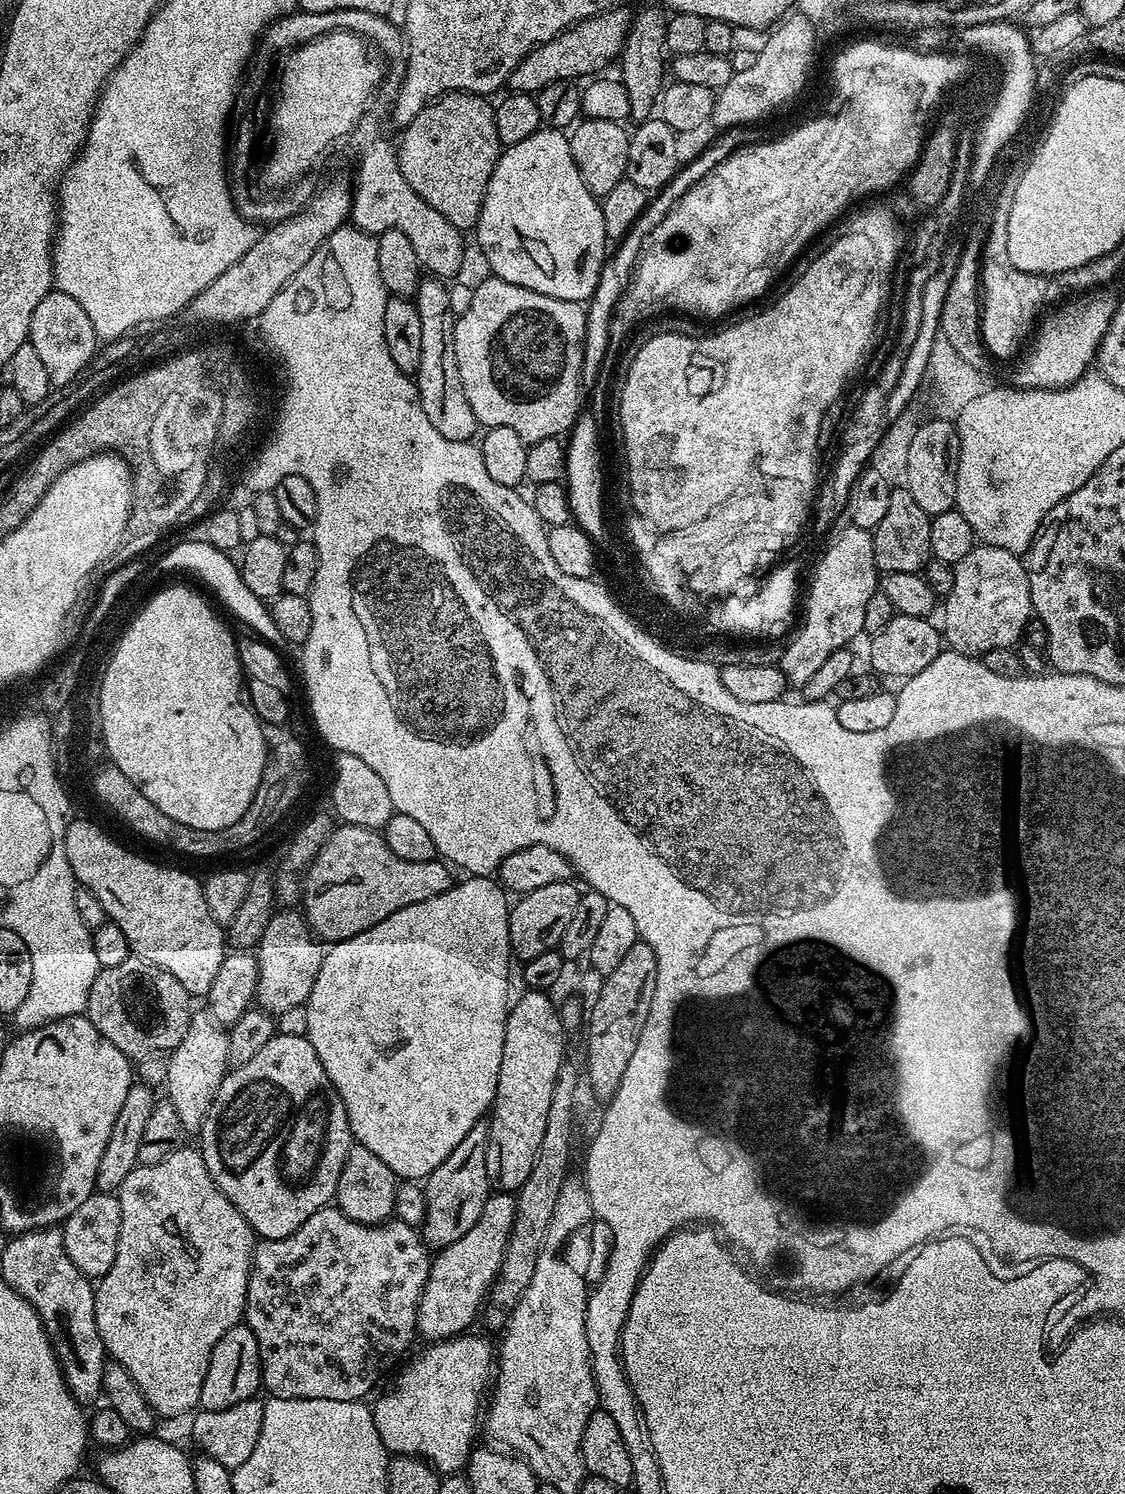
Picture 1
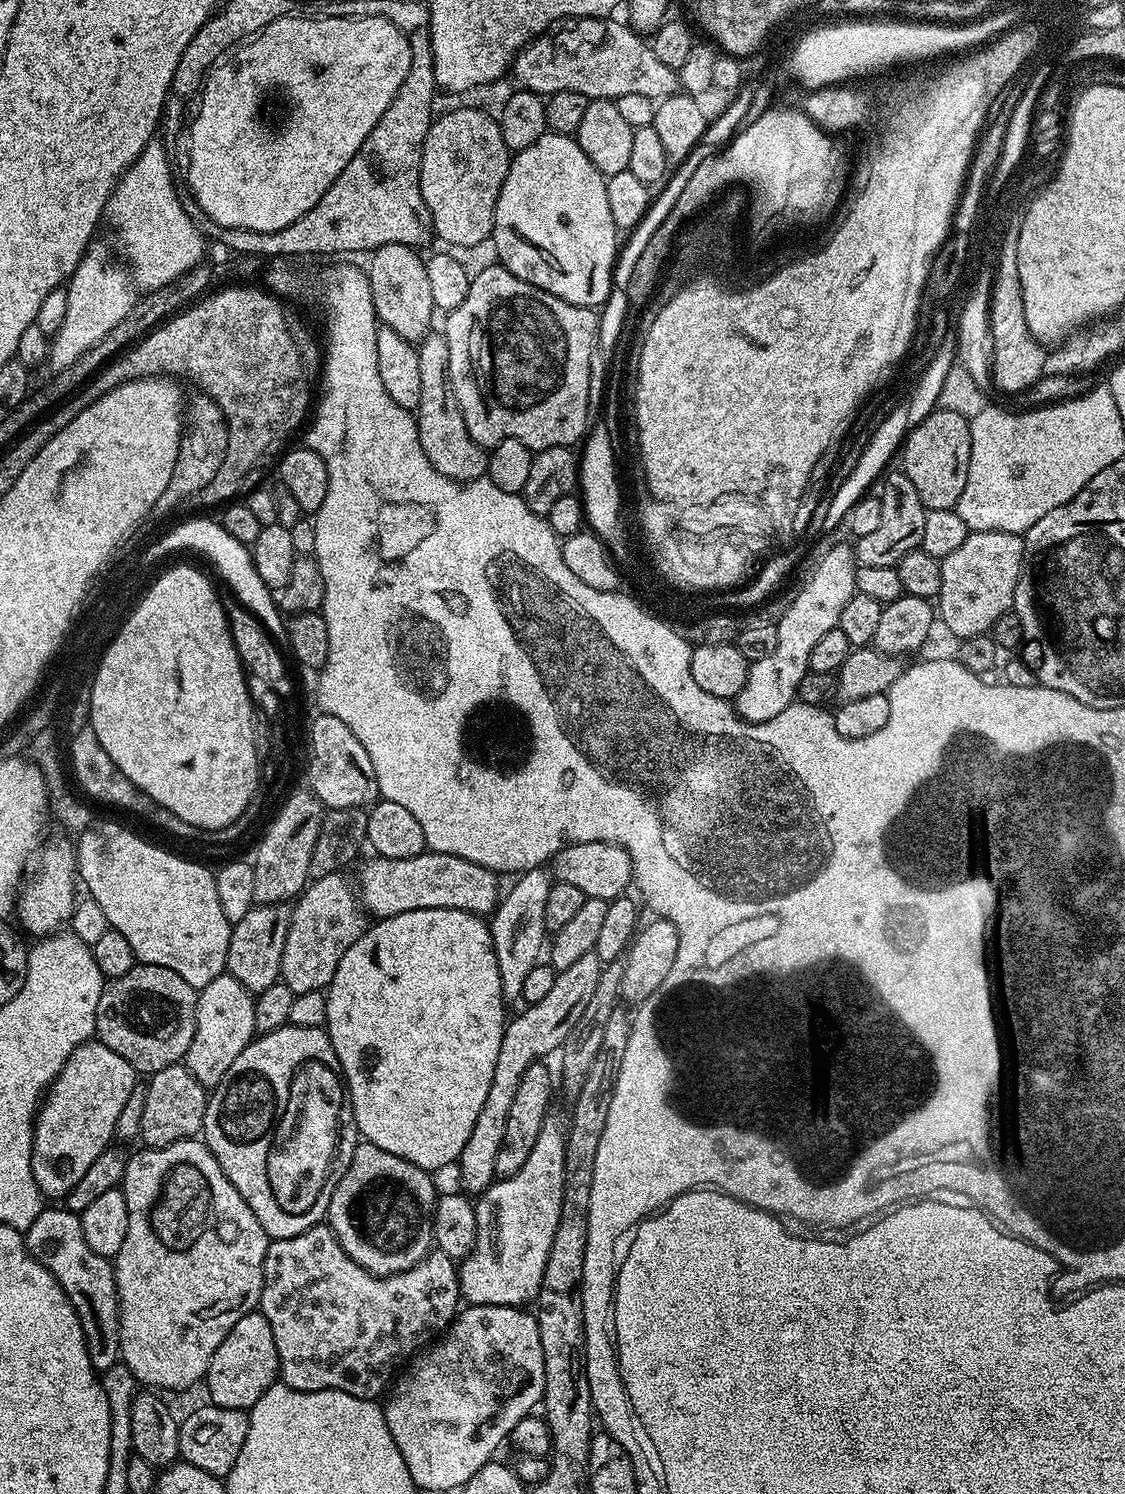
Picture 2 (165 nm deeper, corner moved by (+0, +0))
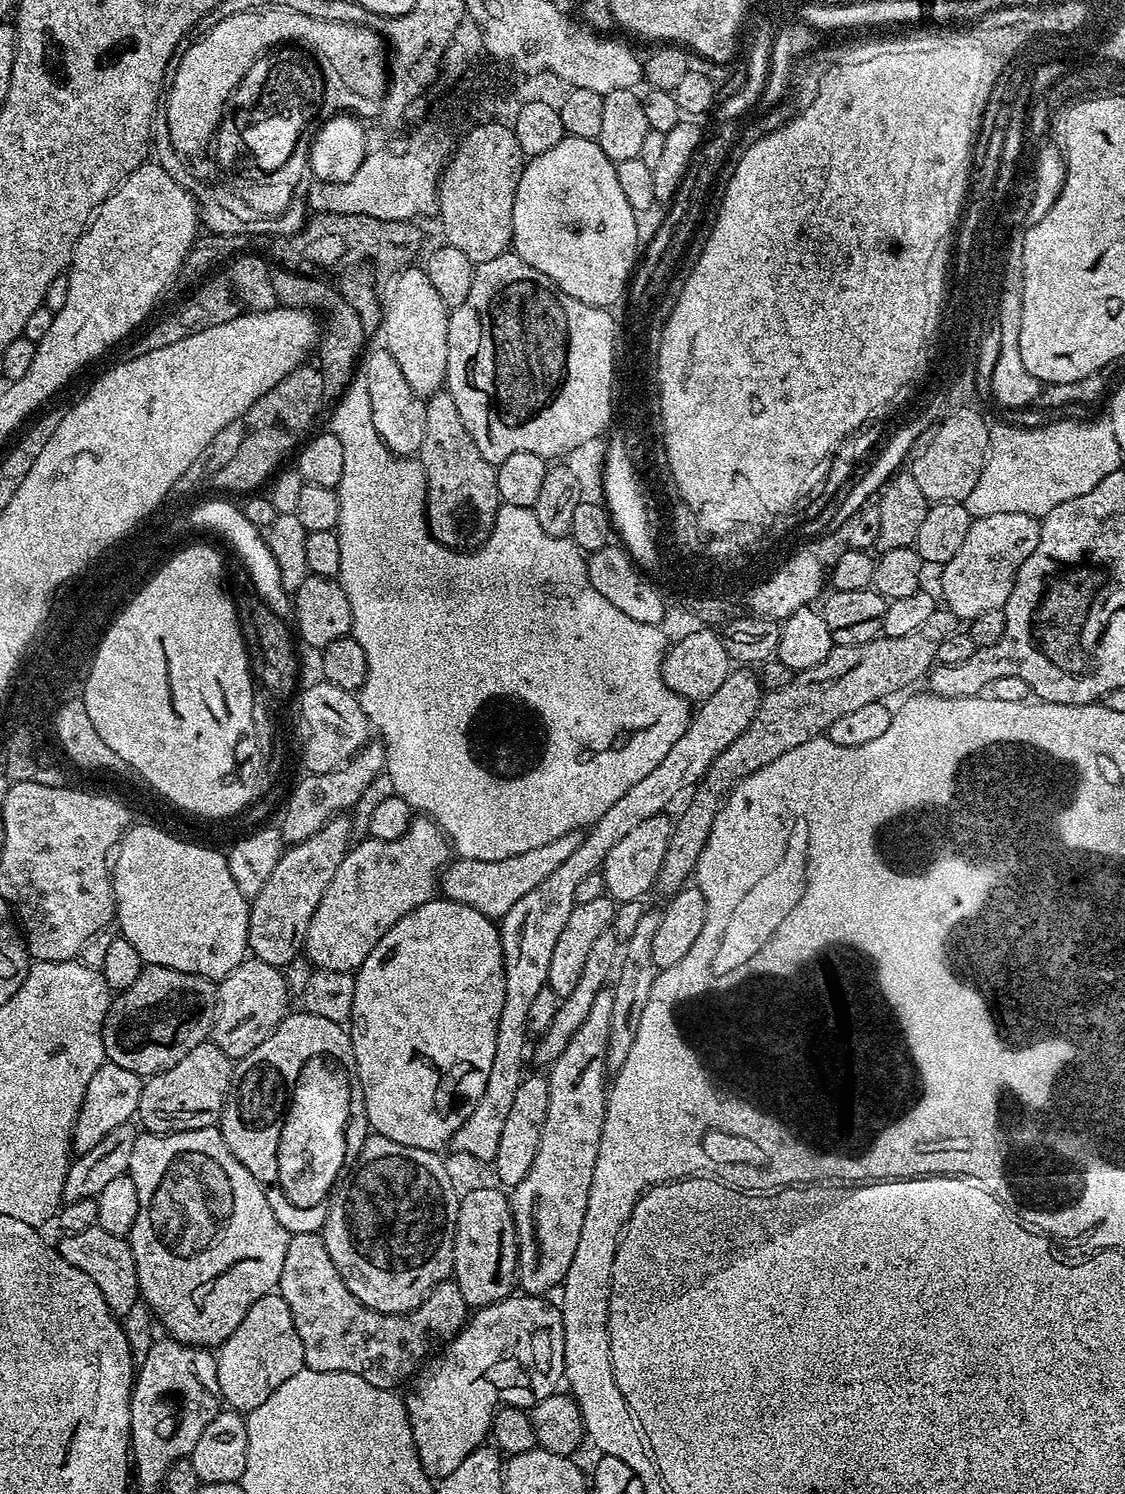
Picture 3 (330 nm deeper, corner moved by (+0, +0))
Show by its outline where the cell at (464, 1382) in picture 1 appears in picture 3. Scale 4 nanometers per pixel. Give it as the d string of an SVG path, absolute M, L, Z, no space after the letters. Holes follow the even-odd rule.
M513 1294L485 1308L475 1309L475 1311L469 1315L460 1333L455 1336L453 1340L449 1340L447 1344L443 1345L443 1347L415 1373L414 1379L411 1381L411 1384L413 1383L412 1389L406 1392L406 1403L408 1406L410 1426L414 1434L414 1442L418 1450L418 1458L422 1462L424 1469L428 1471L429 1476L433 1478L443 1478L454 1474L454 1470L458 1470L458 1466L462 1466L465 1458L468 1457L475 1448L481 1447L481 1445L485 1443L484 1435L486 1435L486 1437L489 1435L493 1417L497 1409L501 1406L505 1408L531 1410L538 1402L542 1402L542 1398L553 1395L553 1393L557 1391L556 1383L561 1383L564 1374L564 1319L562 1318L559 1307L552 1305L551 1308L544 1300L547 1299L541 1298L536 1294Z

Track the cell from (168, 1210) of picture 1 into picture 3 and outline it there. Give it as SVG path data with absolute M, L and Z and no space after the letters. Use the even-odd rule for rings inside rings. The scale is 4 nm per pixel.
M216 1126L172 1132L168 1136L141 1131L130 1154L127 1175L132 1177L140 1202L138 1218L134 1218L134 1226L126 1239L132 1245L143 1303L152 1309L159 1327L165 1328L168 1331L165 1333L179 1344L193 1344L196 1348L206 1349L223 1344L230 1334L234 1334L234 1330L238 1330L238 1322L246 1318L246 1310L250 1310L258 1298L269 1295L279 1285L286 1262L290 1234L281 1226L278 1218L274 1218L274 1210L270 1210L270 1202L266 1202L263 1186L254 1178L254 1174L250 1174L250 1170L246 1170L246 1166L242 1166L242 1162L238 1162L238 1158L234 1158L230 1146L226 1146L224 1135ZM254 1258L260 1258L260 1272L252 1272L250 1266L250 1280L246 1280L246 1302L196 1302L196 1292L204 1294L206 1302L222 1276Z

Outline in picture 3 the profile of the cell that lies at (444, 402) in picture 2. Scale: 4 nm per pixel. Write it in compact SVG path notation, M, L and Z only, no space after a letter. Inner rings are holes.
M441 390L426 400L426 435L418 453L428 479L428 529L447 548L475 550L492 533L501 506L496 465L482 458L482 450L470 438L454 398Z

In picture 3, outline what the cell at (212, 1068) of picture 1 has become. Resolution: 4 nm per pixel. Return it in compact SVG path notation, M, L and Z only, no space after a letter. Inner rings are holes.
M246 958L219 981L216 990L216 1017L211 1043L217 1044L233 1061L258 1050L290 1011L290 993L283 971L255 958Z

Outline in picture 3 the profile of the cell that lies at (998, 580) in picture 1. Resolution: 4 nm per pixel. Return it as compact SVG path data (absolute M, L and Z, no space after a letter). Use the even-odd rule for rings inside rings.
M990 514L973 519L958 554L942 565L940 592L948 611L967 622L986 610L998 610L1010 598L1018 570L1038 544L1040 520L1030 514Z

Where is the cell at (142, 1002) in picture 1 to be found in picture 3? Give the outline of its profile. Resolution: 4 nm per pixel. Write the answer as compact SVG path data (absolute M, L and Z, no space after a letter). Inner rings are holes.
M149 964L144 967L134 986L124 992L116 992L108 1006L104 1019L104 1054L111 1063L130 1070L141 1078L170 1070L177 1062L182 1062L194 1046L205 1043L212 1035L212 1023L216 1017L217 985L204 976L186 974L182 970L170 970L166 966Z

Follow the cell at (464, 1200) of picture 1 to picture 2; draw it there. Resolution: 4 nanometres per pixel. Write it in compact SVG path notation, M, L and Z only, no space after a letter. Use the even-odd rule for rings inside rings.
M595 951L582 954L578 962L556 973L550 994L545 994L539 1002L527 1005L523 1009L525 1012L518 1013L513 1020L511 1017L505 1023L502 1046L498 1050L498 1062L494 1062L494 1078L490 1082L490 1091L486 1094L486 1103L478 1114L478 1122L474 1122L474 1130L470 1130L470 1138L466 1138L466 1146L462 1146L458 1161L460 1180L469 1188L469 1193L483 1194L494 1183L498 1150L506 1134L506 1118L510 1118L510 1106L514 1102L518 1082L522 1082L522 1074L526 1074L530 1065L548 1058L544 1056L551 1052L553 1055L563 1044L566 1034L574 1030L578 1018L582 1018L590 1003L594 989L598 987L601 967Z

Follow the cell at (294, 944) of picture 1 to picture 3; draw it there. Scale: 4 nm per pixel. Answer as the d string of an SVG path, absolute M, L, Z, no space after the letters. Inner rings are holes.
M423 814L417 815L406 834L402 834L402 838L394 838L394 842L364 838L353 843L346 858L342 858L342 866L338 866L330 886L326 886L322 902L318 902L318 910L310 920L310 930L306 930L303 955L308 957L313 969L355 973L362 962L366 962L366 954L378 946L386 930L393 928L406 914L437 895L442 873L449 867L453 856L454 849L444 831Z

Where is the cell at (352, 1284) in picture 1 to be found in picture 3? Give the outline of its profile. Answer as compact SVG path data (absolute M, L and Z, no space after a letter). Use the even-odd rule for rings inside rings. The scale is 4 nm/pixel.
M298 1232L289 1239L278 1294L292 1307L292 1316L304 1347L305 1368L319 1372L358 1374L358 1378L366 1378L370 1386L379 1388L395 1389L399 1380L407 1381L429 1359L433 1350L447 1344L460 1333L470 1315L466 1298L462 1298L462 1290L458 1290L452 1278L442 1281L413 1312L403 1316L370 1310L358 1302L354 1294L350 1294L326 1250L323 1235L314 1232Z

